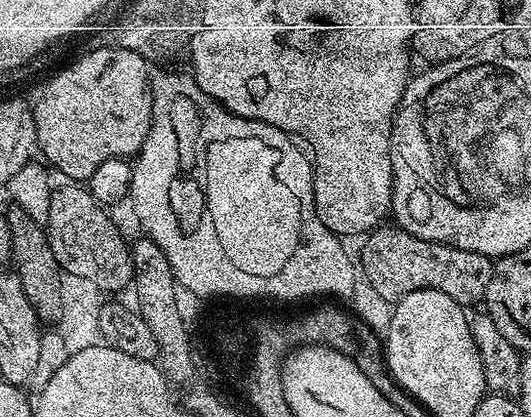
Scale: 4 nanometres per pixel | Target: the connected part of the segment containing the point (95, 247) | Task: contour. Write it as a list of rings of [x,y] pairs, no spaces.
[[[63,182],[51,193],[45,225],[49,246],[53,246],[60,269],[68,277],[76,276],[79,279],[76,281],[98,288],[103,294],[130,289],[135,279],[135,260],[131,256],[129,240],[119,233],[107,212],[110,211],[96,202],[82,183]]]

